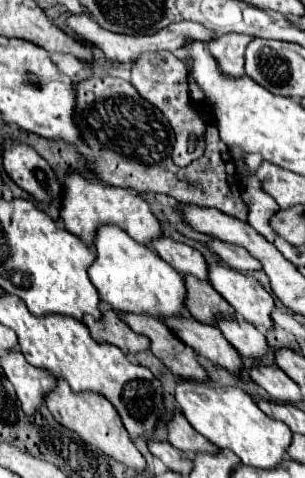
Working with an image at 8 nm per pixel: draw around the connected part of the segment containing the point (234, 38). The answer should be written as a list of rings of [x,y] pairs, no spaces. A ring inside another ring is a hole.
[[[222,34],[208,44],[210,54],[218,62],[218,68],[224,76],[244,76],[244,50],[250,42],[252,38],[248,38],[248,34]]]

